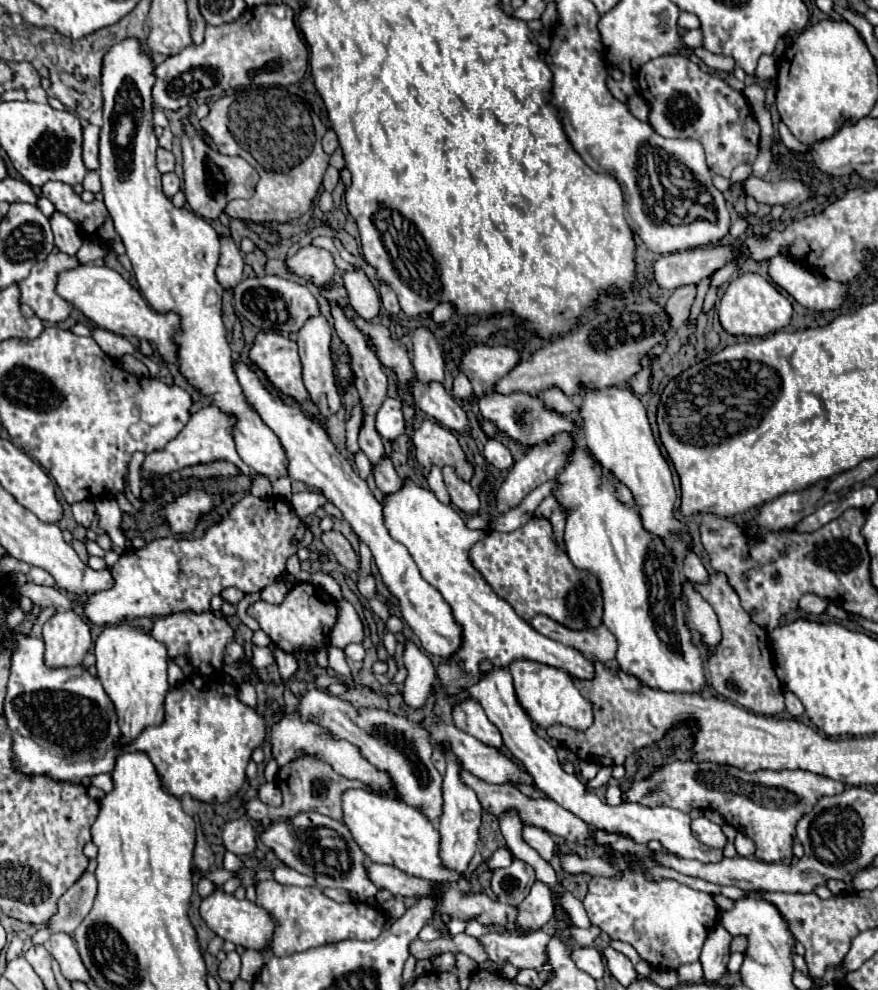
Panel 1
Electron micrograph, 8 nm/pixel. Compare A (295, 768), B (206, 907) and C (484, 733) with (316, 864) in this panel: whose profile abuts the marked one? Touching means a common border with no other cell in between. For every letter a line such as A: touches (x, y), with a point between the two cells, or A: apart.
A: touches (307, 811)
B: apart
C: apart

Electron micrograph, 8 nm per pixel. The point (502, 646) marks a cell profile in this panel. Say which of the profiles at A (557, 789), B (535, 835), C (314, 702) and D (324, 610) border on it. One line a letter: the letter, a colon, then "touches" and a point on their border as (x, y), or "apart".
A: touches (479, 670)
B: apart
C: apart
D: apart

